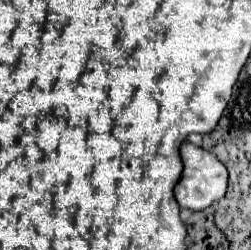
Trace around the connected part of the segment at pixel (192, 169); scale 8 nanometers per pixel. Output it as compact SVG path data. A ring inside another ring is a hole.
M188 141L182 143L180 155L182 155L184 171L182 171L180 181L174 187L174 197L176 197L178 205L192 209L192 211L202 211L202 209L210 207L214 201L220 201L226 195L226 187L228 187L228 171L224 167L224 163L220 163L214 153L210 153L202 147L196 147Z

